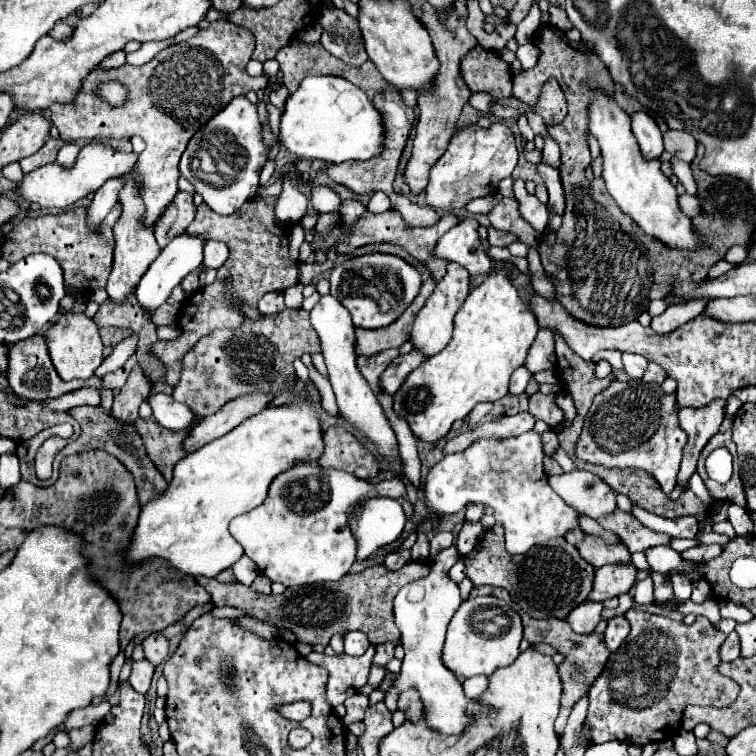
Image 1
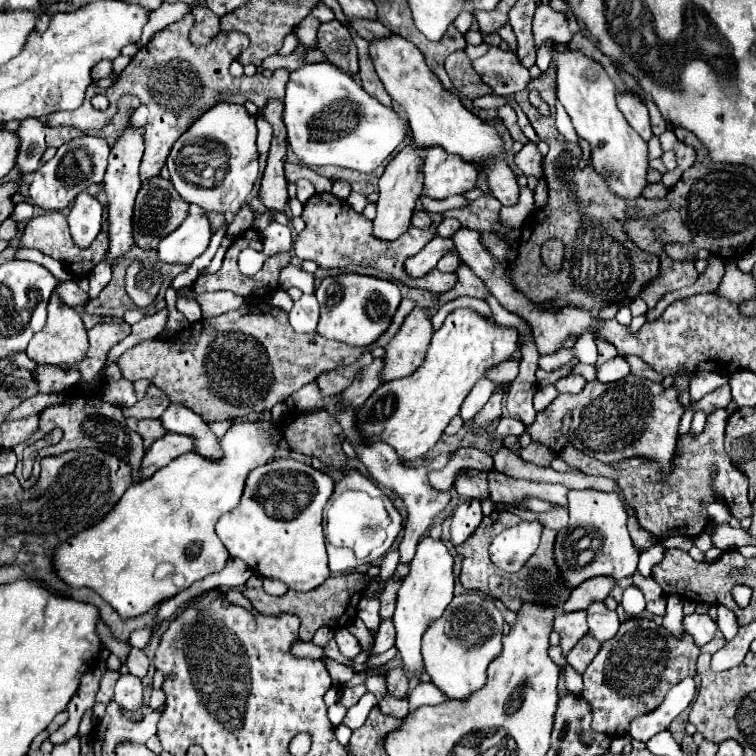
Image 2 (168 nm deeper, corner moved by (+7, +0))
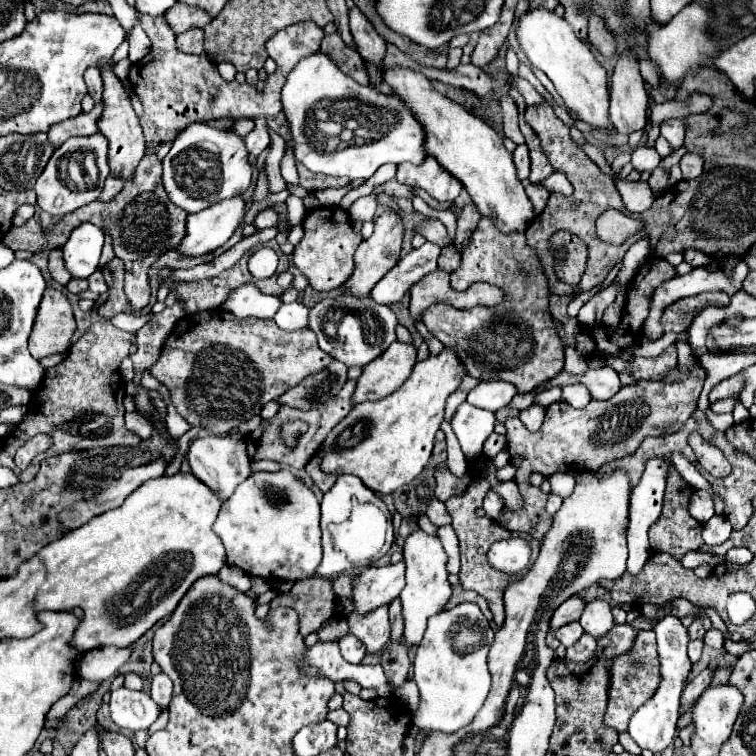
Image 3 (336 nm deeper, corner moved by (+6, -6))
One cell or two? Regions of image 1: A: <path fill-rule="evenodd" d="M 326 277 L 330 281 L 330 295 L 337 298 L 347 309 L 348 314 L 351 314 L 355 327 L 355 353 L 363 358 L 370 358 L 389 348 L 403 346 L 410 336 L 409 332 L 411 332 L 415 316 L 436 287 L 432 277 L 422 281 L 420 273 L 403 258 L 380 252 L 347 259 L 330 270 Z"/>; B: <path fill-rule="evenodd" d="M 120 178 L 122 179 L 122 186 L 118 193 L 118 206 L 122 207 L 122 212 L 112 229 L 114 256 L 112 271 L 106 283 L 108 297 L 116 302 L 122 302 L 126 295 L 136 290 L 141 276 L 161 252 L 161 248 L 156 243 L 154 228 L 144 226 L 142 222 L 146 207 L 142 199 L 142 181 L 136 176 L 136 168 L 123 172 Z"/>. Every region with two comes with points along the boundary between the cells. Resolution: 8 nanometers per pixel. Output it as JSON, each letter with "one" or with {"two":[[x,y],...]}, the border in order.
{"A":{"two":[[422,281],[418,293],[410,304],[389,325],[383,326],[380,329],[355,328]]},"B":"one"}

